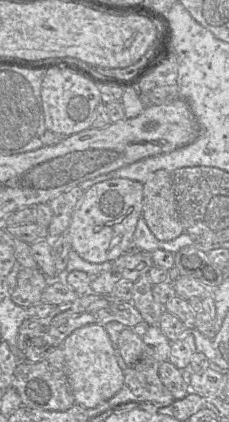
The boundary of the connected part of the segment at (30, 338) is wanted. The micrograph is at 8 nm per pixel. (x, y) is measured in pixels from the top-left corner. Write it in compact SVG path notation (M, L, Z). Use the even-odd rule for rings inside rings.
M110 294L80 295L72 302L55 306L46 317L28 318L23 321L17 335L18 362L36 363L59 347L76 329L90 324L105 325L113 321L134 327L144 322L144 319L131 302L118 300Z

